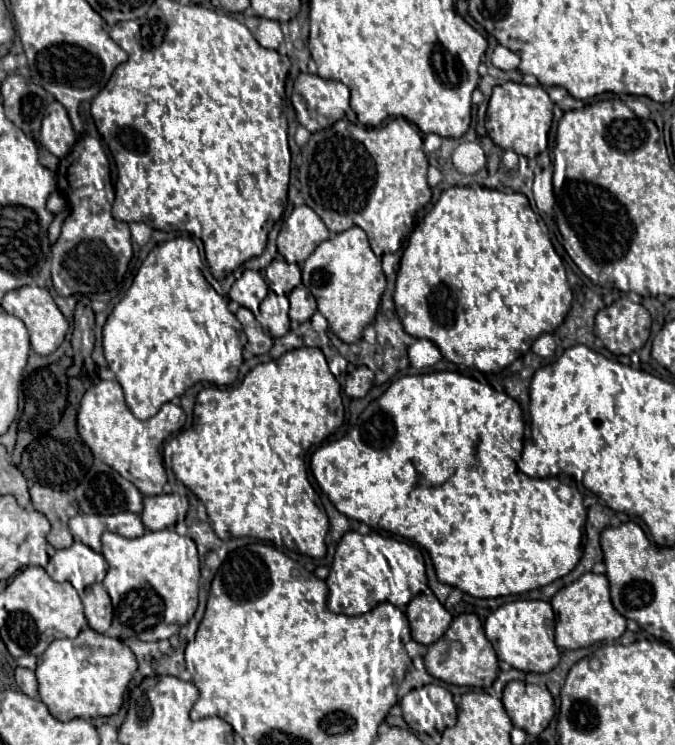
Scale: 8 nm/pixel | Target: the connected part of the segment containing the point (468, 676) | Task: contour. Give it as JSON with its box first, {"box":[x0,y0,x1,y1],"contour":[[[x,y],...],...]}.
{"box":[423,614,499,688],"contour":[[[461,614],[457,616],[445,636],[433,644],[427,646],[427,654],[423,656],[425,660],[425,670],[447,684],[457,684],[457,686],[477,686],[477,688],[487,688],[495,682],[497,672],[499,672],[499,660],[495,656],[493,646],[489,644],[483,624],[475,614]]]}

